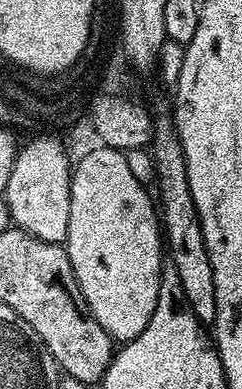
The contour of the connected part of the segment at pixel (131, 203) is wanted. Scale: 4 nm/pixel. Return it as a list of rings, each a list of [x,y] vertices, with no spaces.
[[[103,147],[93,152],[92,155],[85,155],[76,161],[70,174],[70,214],[68,215],[68,235],[64,242],[64,248],[68,259],[72,263],[72,271],[78,280],[78,291],[85,308],[90,316],[96,319],[96,323],[100,323],[100,327],[104,327],[104,331],[108,331],[108,335],[118,343],[136,339],[136,335],[140,335],[140,331],[144,331],[144,327],[148,327],[148,319],[152,319],[152,311],[156,311],[164,264],[164,237],[160,232],[160,217],[156,212],[155,202],[154,205],[150,202],[145,187],[138,182],[138,177],[134,174],[134,169],[130,166],[130,161],[126,157],[129,156],[123,150]]]

